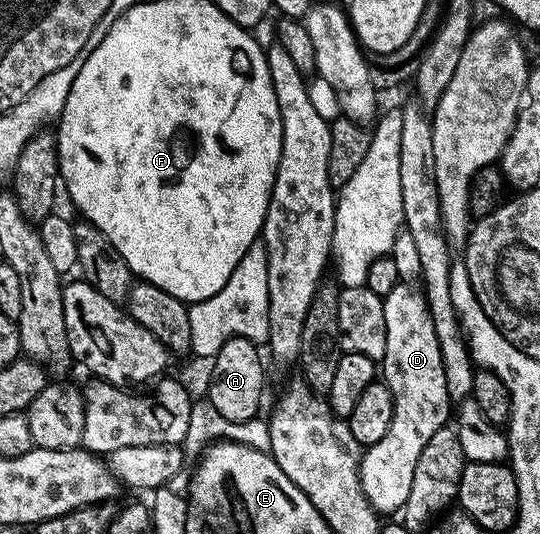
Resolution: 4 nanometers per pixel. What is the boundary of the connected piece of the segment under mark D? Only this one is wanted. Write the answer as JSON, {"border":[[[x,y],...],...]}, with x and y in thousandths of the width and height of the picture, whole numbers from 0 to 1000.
{"border":[[[741,526],[707,564],[715,667],[704,674],[704,702],[726,736],[730,779],[726,796],[719,796],[719,811],[711,811],[696,833],[676,839],[663,867],[674,931],[707,968],[722,968],[715,964],[728,957],[730,963],[743,959],[761,921],[763,893],[780,843],[809,805],[828,798],[837,777],[837,749],[822,706],[822,676],[796,592],[796,573],[789,567],[787,551],[769,537]]]}

